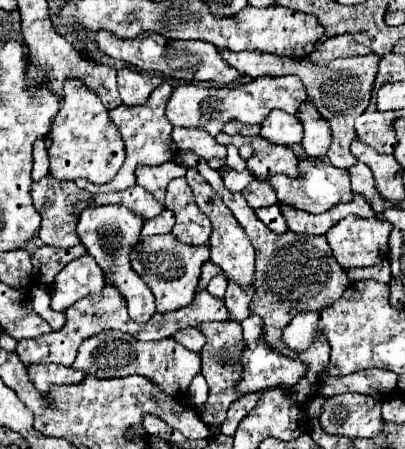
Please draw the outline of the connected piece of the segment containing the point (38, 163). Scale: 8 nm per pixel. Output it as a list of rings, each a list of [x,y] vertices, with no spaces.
[[[42,140],[34,142],[32,148],[32,158],[34,158],[34,166],[32,166],[32,180],[38,182],[42,180],[42,176],[48,176],[48,152]]]

